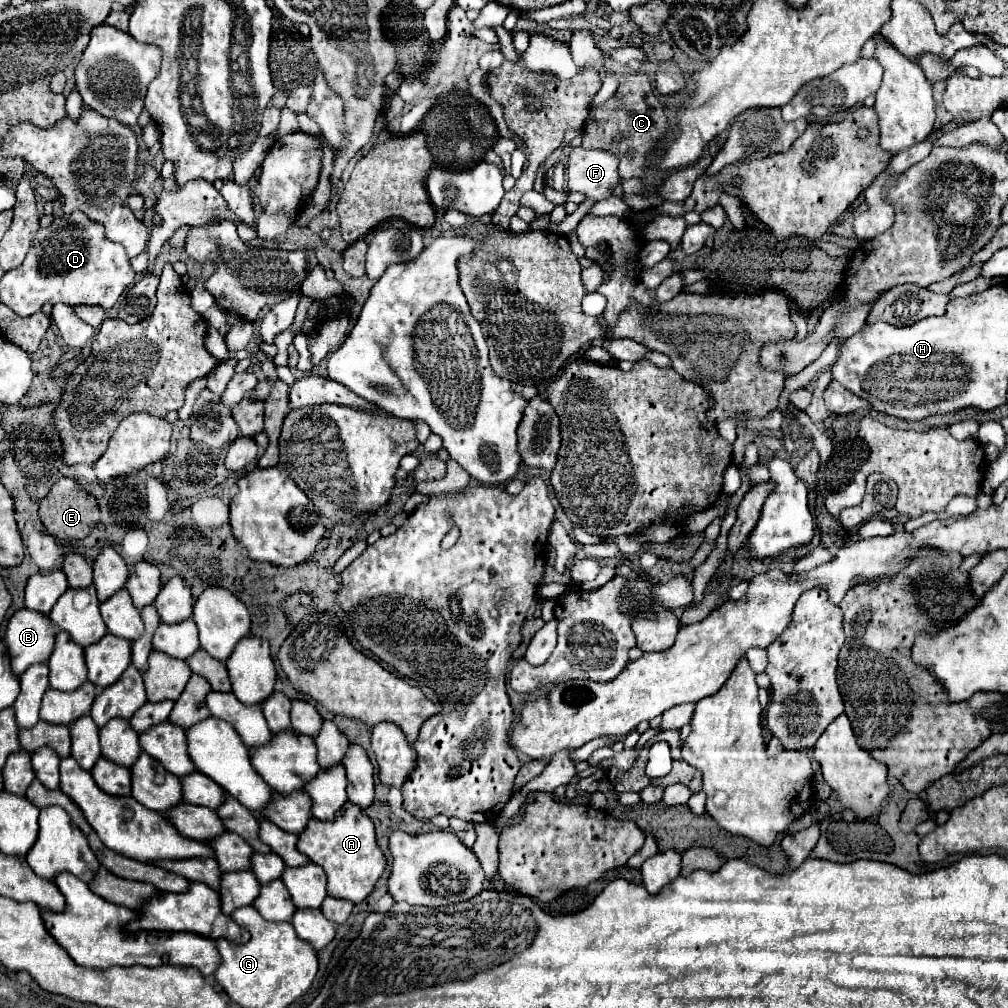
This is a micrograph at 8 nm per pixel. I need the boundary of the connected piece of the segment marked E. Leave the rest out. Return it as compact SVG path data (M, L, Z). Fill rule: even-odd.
M60 478L46 494L46 498L40 502L38 514L52 536L60 540L82 540L98 522L98 502L74 478Z

